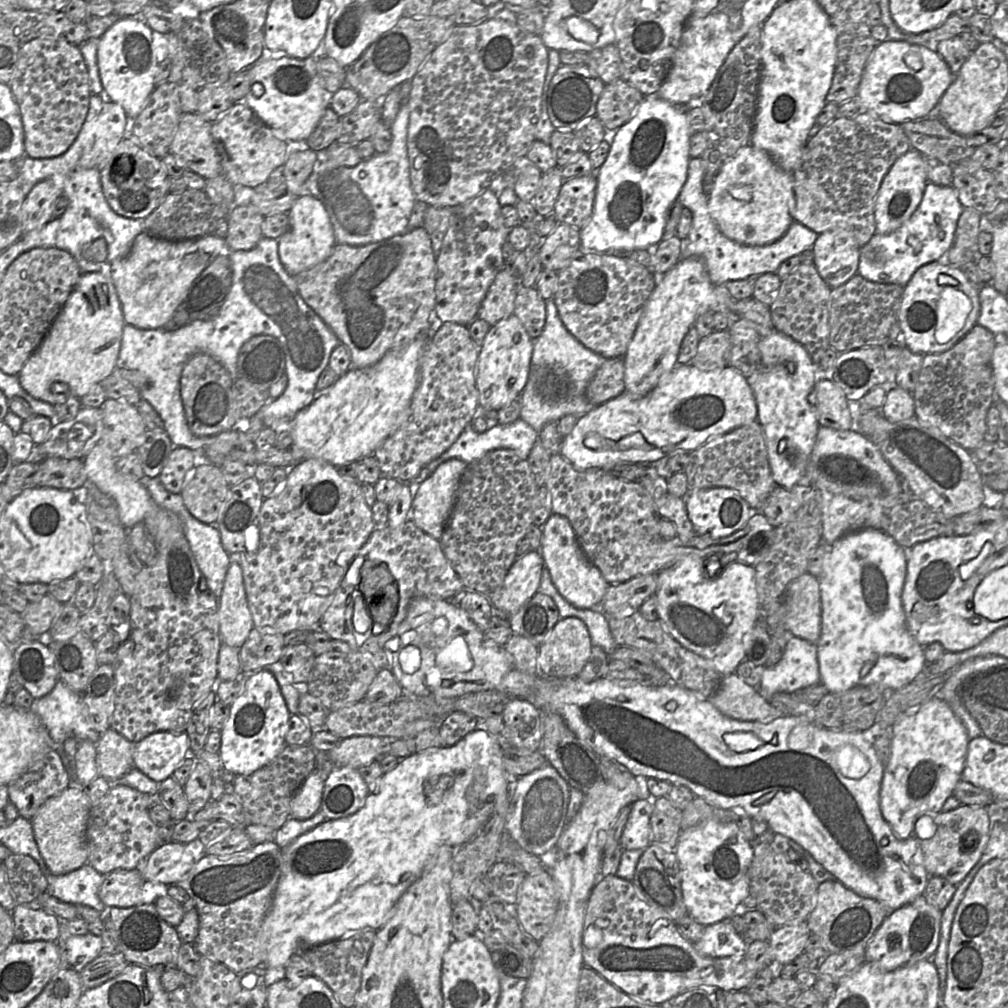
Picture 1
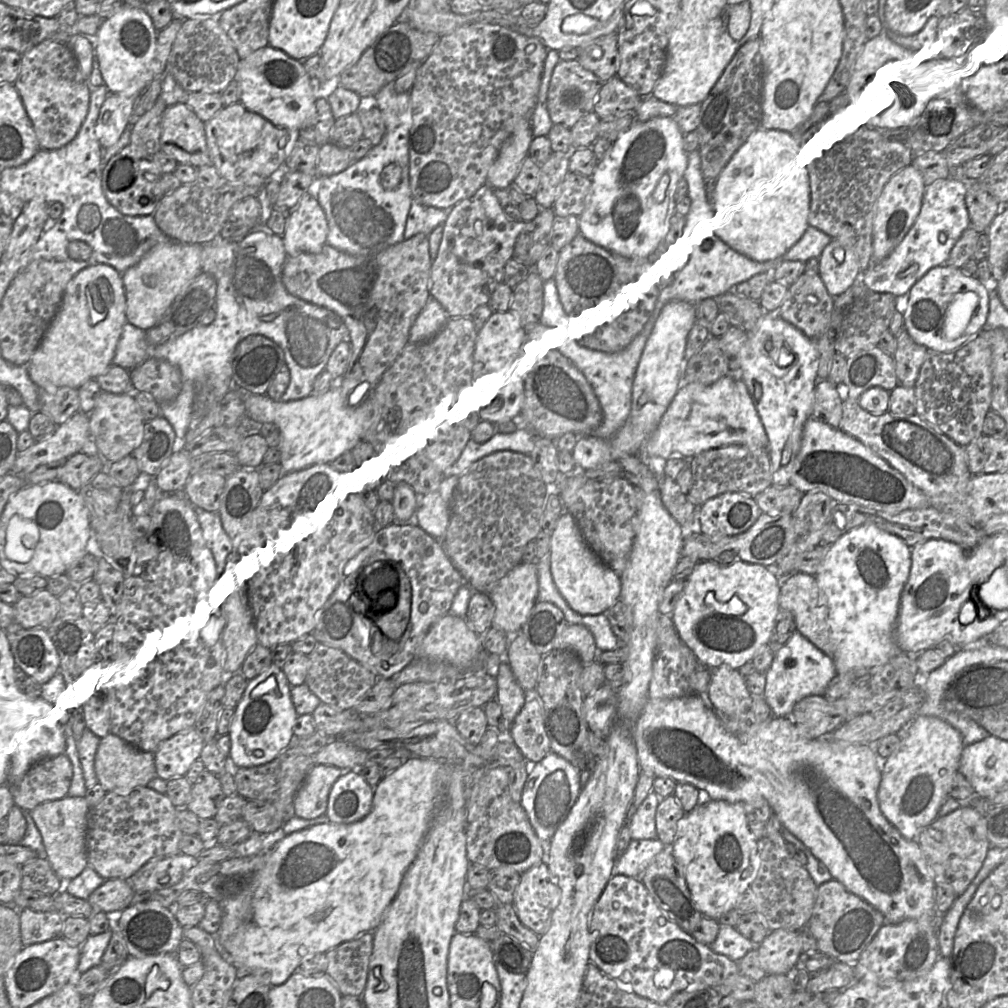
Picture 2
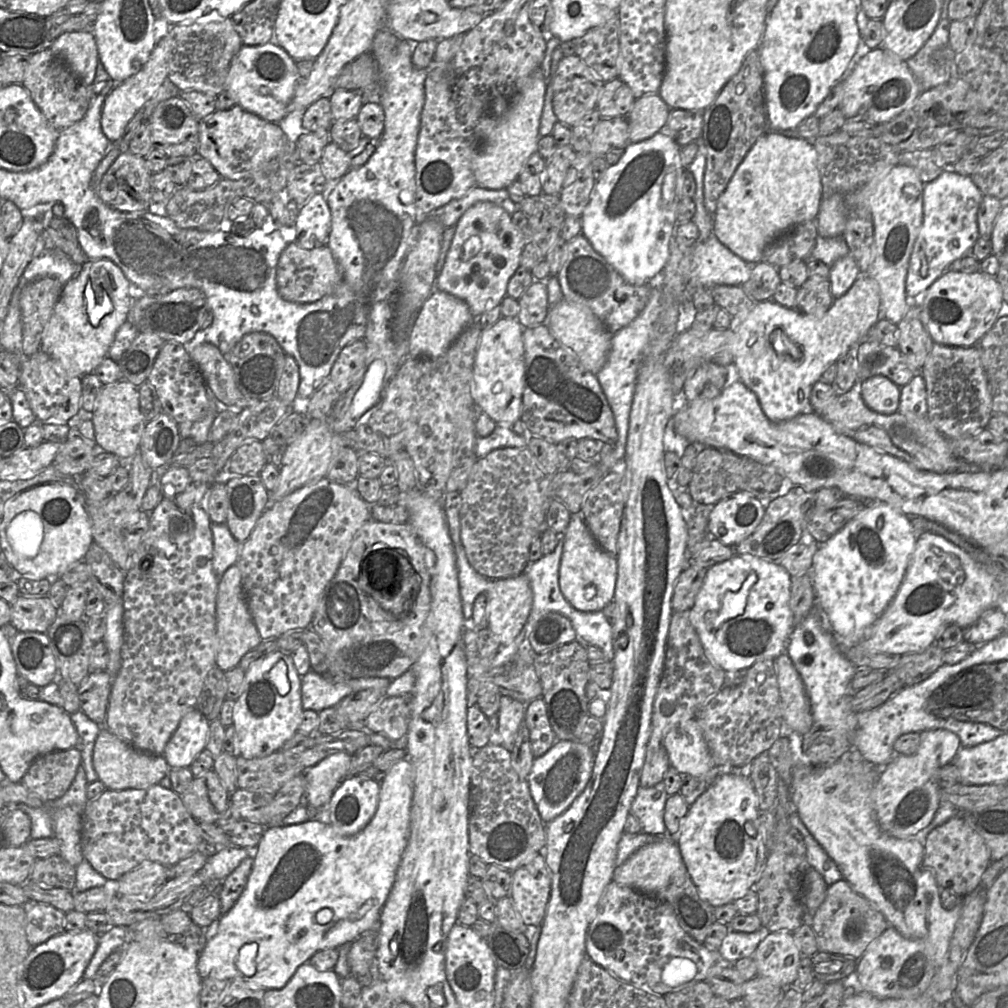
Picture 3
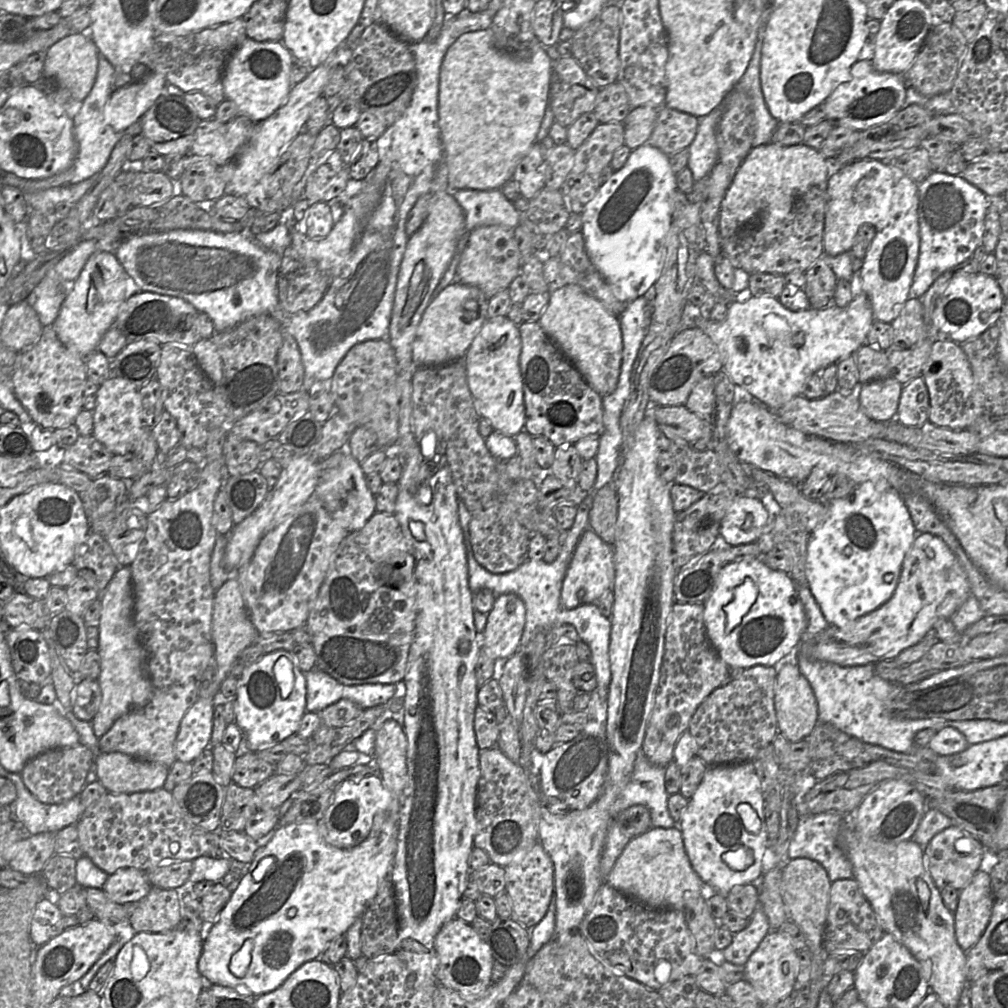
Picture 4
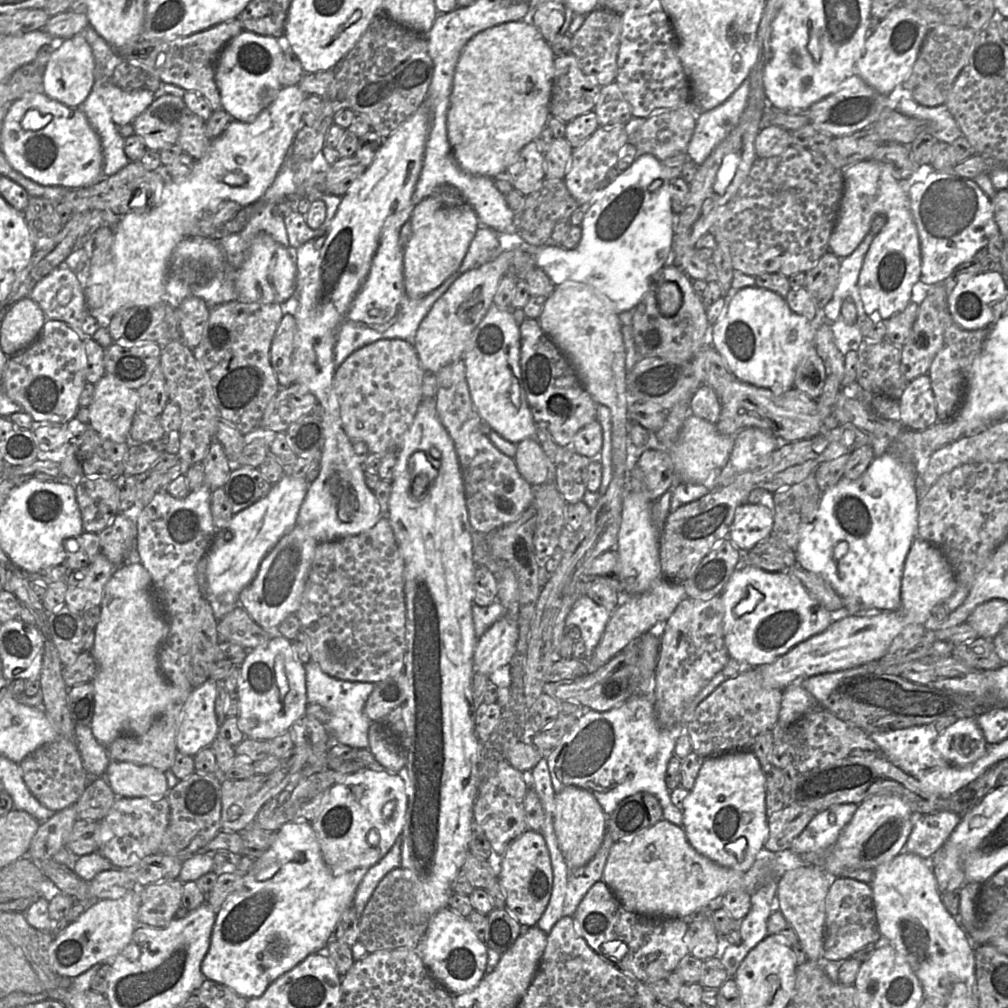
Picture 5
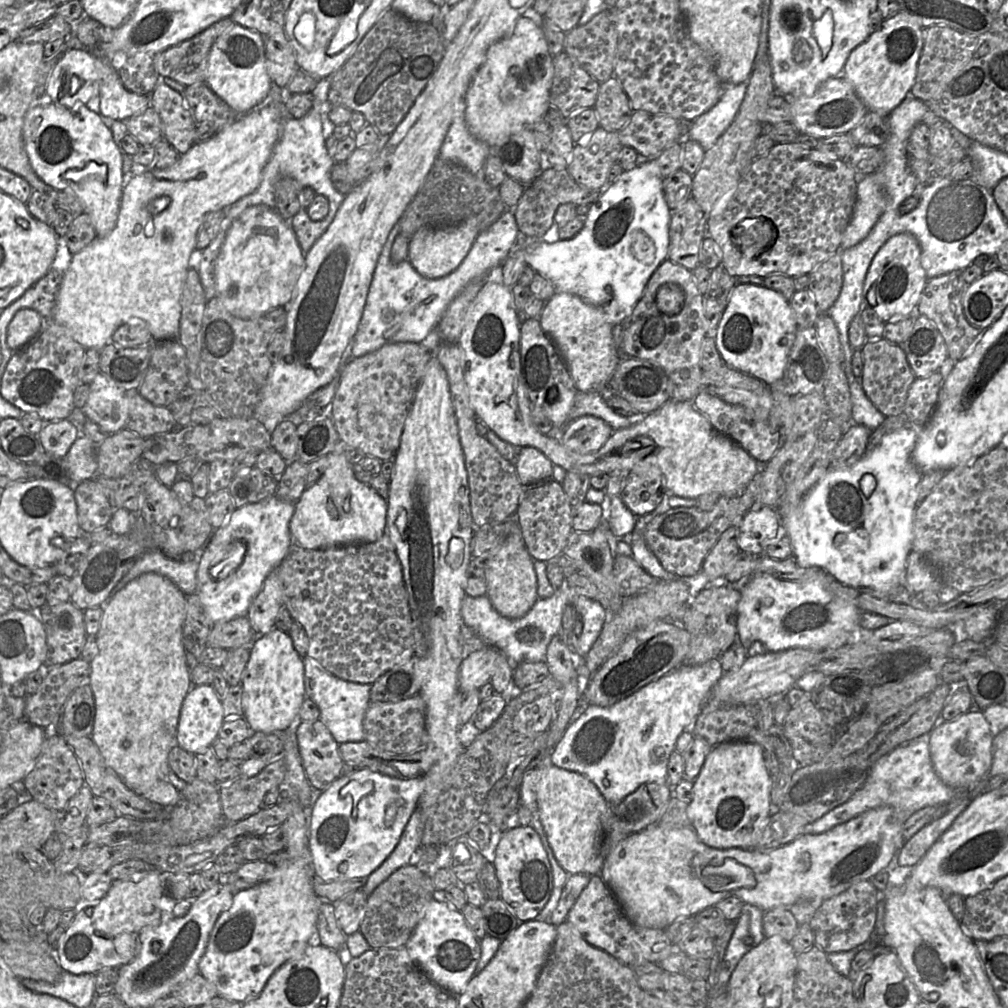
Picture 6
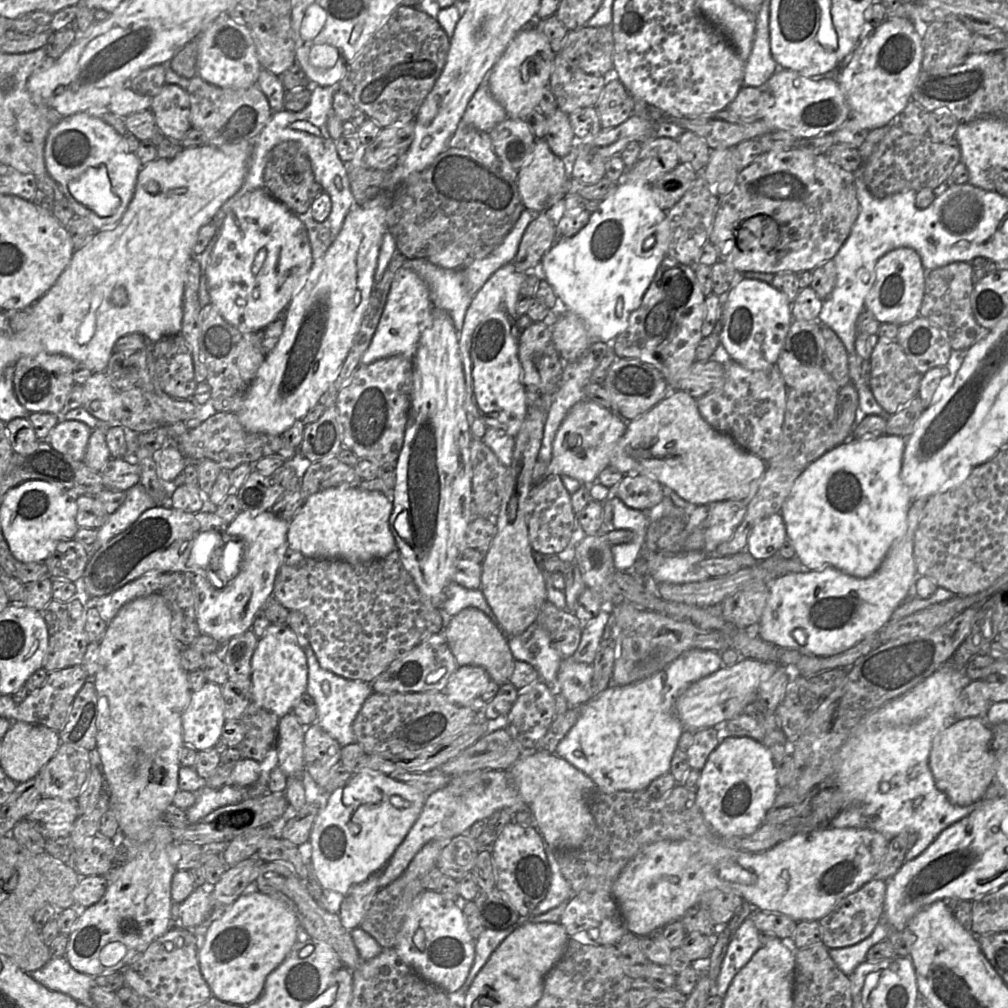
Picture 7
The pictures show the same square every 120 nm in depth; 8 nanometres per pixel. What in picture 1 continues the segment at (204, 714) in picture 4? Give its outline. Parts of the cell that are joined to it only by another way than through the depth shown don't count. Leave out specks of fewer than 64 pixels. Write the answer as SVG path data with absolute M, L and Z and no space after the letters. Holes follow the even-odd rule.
M155 732L135 743L133 752L134 767L161 783L173 775L190 751L187 733Z

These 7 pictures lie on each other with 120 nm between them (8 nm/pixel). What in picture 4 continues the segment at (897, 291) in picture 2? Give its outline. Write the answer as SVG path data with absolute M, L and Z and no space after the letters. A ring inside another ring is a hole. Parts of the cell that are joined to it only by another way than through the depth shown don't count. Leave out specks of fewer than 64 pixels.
M933 170L918 184L918 196L920 248L911 289L921 297L941 274L971 258L976 248L983 245L984 219L990 199L962 176L950 175L943 170Z

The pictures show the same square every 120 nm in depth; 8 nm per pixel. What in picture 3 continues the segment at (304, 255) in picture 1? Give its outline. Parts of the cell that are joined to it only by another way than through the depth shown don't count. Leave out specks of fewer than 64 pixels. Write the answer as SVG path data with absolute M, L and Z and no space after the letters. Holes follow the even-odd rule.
M322 194L312 196L303 205L294 223L300 247L312 249L326 244L331 226L331 211Z

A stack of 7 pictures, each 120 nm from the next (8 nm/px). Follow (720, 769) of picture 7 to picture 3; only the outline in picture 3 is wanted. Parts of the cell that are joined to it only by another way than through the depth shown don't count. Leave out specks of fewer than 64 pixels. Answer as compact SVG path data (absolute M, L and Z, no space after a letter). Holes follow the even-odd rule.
M720 773L689 806L686 816L682 818L680 833L673 835L700 898L713 907L719 907L742 898L749 889L754 888L761 878L769 853L765 845L765 827L760 822L761 813L758 797L750 777L741 773ZM749 821L757 829L754 836L745 831L745 823Z

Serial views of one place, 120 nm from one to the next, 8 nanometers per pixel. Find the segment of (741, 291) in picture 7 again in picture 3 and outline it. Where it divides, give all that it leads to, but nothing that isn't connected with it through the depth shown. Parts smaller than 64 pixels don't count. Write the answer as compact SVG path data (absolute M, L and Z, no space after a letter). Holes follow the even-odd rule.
M861 274L850 289L841 297L835 298L830 308L822 315L804 314L795 308L784 307L772 299L757 301L747 317L734 325L736 346L734 364L741 380L758 398L767 418L773 422L782 422L804 412L813 412L810 405L810 393L815 382L828 365L846 354L855 359L857 345L865 338L872 327L881 318L881 299L878 283L867 274ZM775 329L782 329L789 339L800 348L800 359L779 355L770 343L770 335Z

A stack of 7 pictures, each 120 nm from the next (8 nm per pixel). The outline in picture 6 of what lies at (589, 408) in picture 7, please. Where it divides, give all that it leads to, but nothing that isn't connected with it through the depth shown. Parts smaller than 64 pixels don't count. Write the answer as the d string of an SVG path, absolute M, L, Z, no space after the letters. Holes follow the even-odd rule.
M584 415L569 422L560 433L565 447L579 454L598 451L610 438L613 428L604 420Z

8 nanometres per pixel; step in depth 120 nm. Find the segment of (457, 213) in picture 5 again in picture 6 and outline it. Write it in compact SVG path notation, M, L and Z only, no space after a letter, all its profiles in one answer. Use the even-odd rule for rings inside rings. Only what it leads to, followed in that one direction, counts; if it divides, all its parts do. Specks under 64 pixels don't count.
M468 218L455 225L420 229L409 239L407 260L426 278L444 277L460 266L479 233L475 218Z

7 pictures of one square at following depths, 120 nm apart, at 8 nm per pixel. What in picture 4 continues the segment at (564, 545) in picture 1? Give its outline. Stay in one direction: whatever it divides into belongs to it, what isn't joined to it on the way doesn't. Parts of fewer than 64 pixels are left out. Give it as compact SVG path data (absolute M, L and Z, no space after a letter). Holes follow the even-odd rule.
M591 529L581 535L572 554L561 589L561 603L567 609L574 609L583 604L594 603L610 589L613 590L615 579L614 550Z

